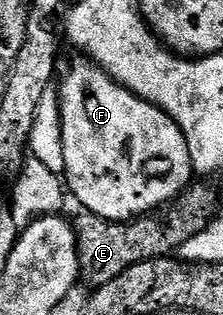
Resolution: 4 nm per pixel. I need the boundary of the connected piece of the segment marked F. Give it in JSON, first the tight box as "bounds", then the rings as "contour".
{"bounds":[57,62,193,222],"contour":[[[82,62],[83,64],[75,64],[67,73],[62,76],[57,84],[59,93],[59,125],[63,131],[63,149],[65,150],[65,184],[77,199],[83,203],[82,207],[86,211],[91,212],[94,216],[100,216],[106,220],[117,220],[120,222],[130,222],[137,216],[146,216],[148,212],[154,212],[157,208],[162,208],[165,204],[170,204],[184,188],[188,187],[193,180],[193,169],[191,159],[189,158],[189,146],[185,142],[185,138],[181,134],[181,130],[173,121],[164,114],[160,108],[153,107],[149,102],[142,100],[140,96],[135,96],[127,88],[122,88],[120,84],[116,84],[111,77],[105,75],[100,68],[95,67],[90,62]]]}

